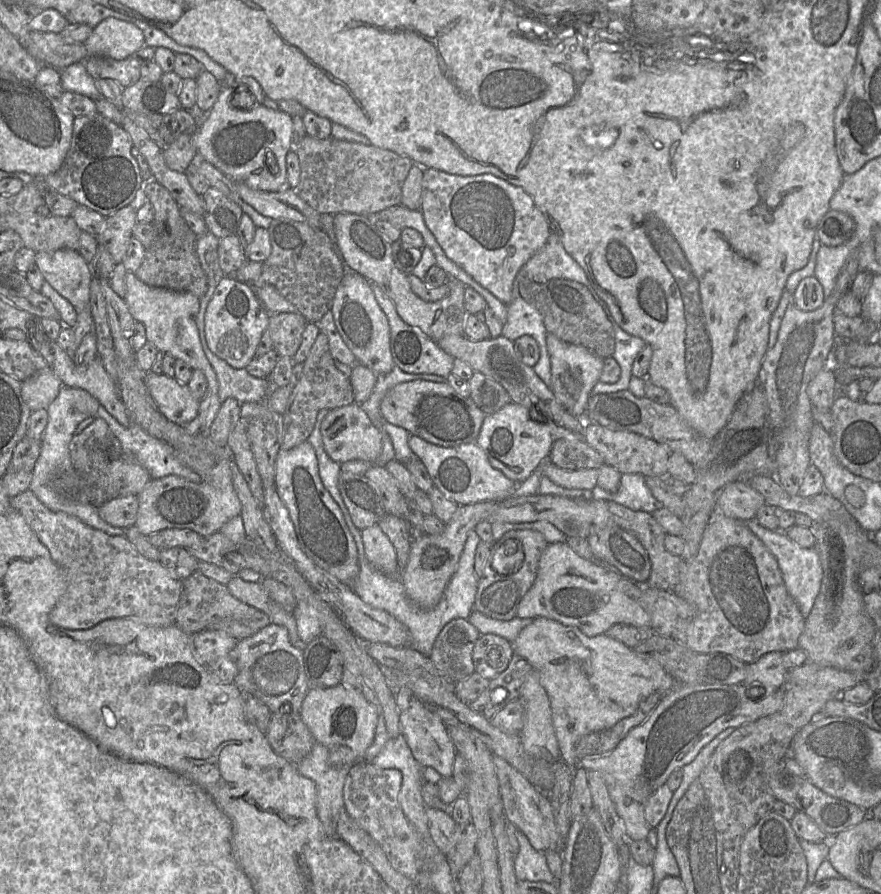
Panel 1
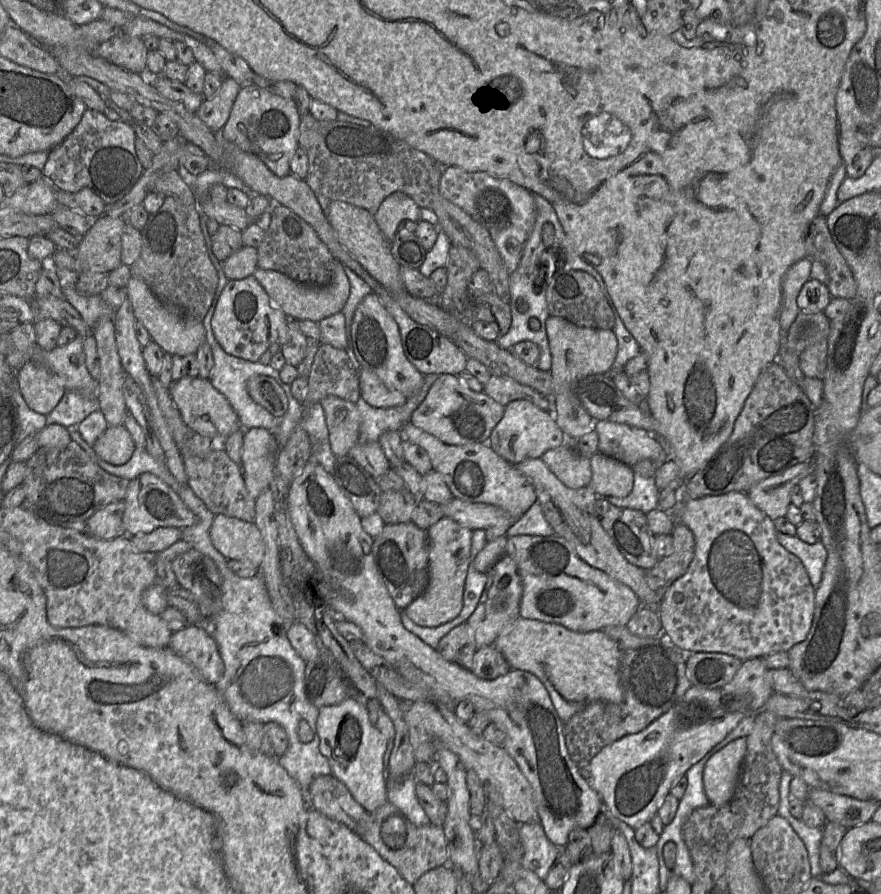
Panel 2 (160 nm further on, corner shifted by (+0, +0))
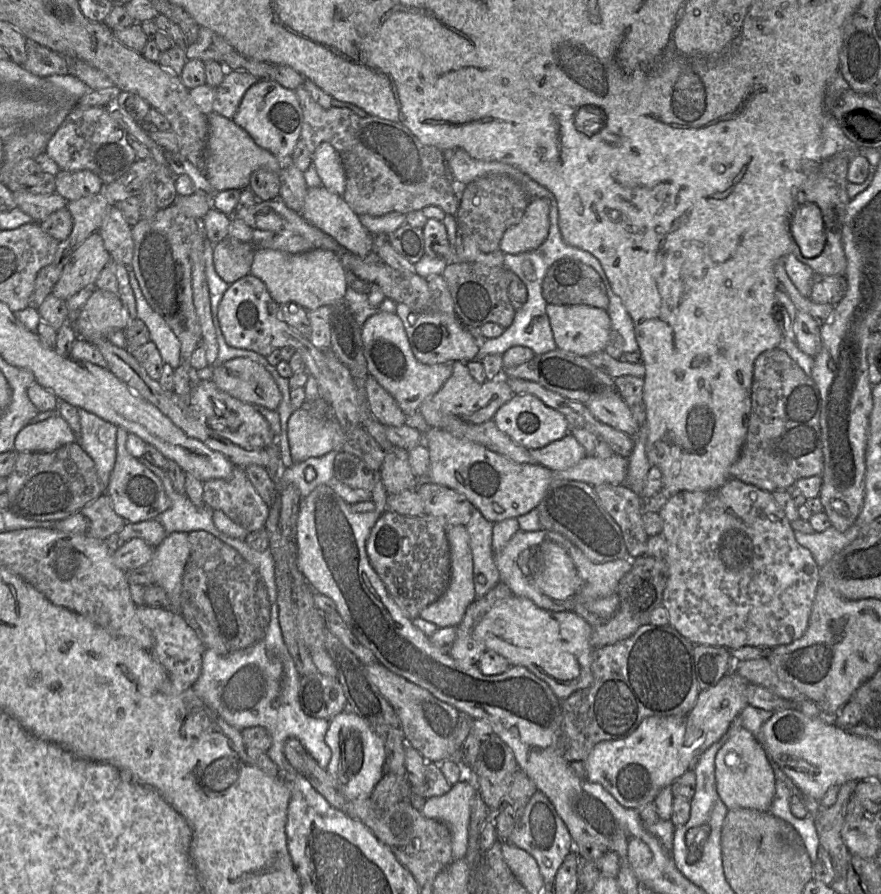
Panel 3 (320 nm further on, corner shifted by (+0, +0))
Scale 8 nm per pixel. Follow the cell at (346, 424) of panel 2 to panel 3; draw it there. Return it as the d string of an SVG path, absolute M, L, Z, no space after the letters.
M249 273L231 284L220 302L218 320L225 341L231 347L254 351L264 357L270 355L275 349L285 346L294 347L302 356L309 373L315 378L320 397L331 406L329 386L334 381L323 352L280 318L279 304L273 300L260 279Z

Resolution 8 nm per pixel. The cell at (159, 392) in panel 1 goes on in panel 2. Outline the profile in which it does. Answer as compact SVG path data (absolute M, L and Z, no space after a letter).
M186 376L174 382L168 391L183 422L192 432L221 441L242 428L227 398L211 384L209 379Z

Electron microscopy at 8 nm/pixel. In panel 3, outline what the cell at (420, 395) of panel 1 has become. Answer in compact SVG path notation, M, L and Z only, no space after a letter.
M457 361L444 386L421 405L418 413L431 427L438 426L442 417L448 414L456 415L470 423L480 424L493 419L499 408L510 401L514 395L507 378L501 376L479 383L471 376L465 362Z

